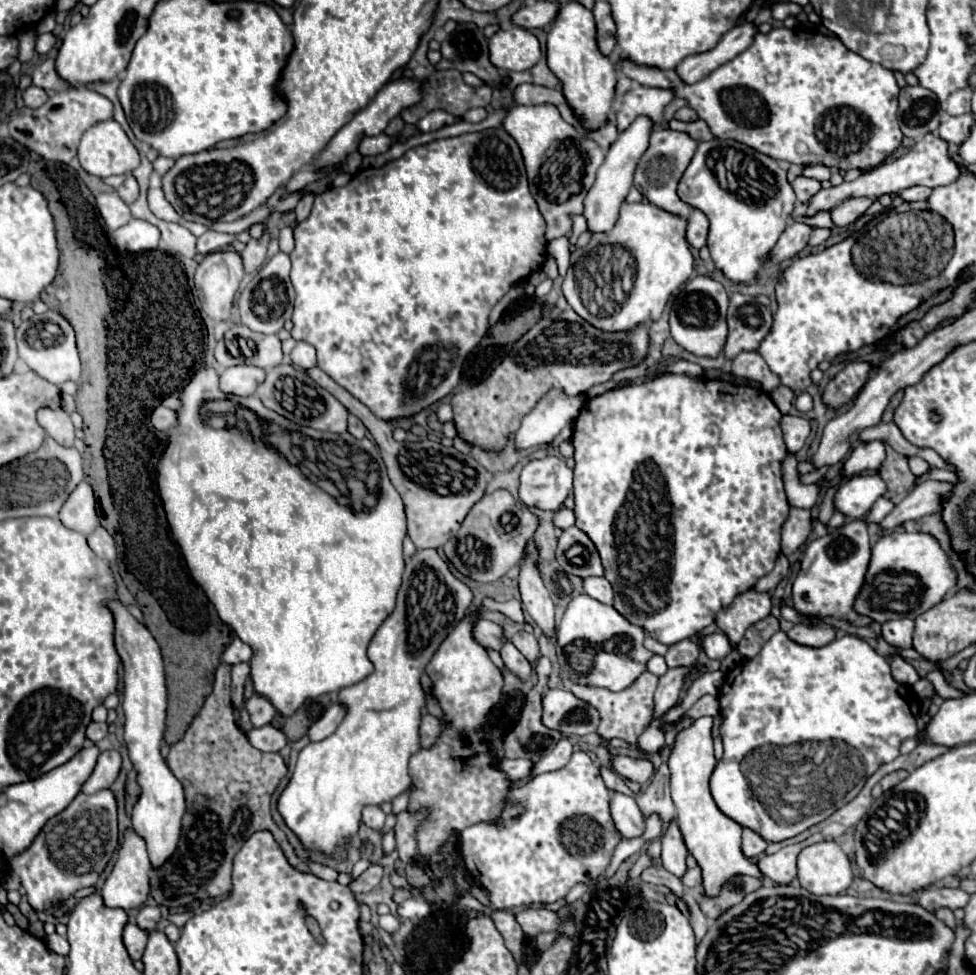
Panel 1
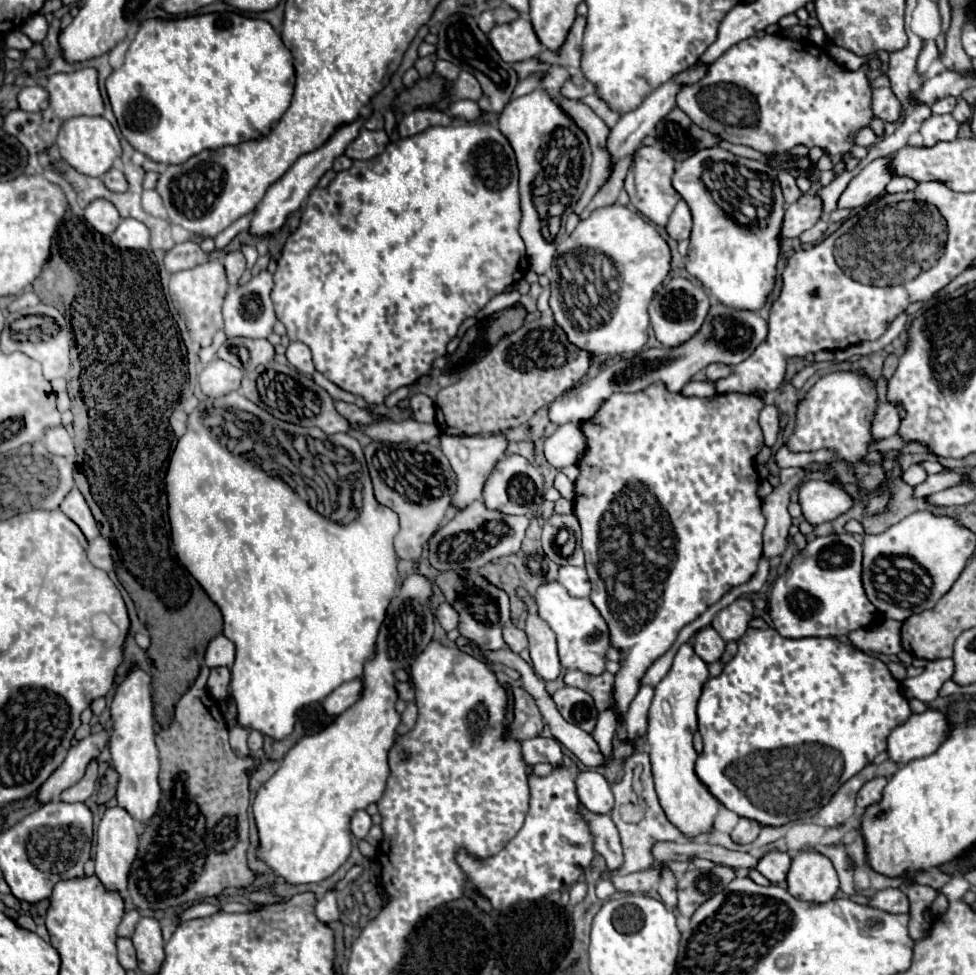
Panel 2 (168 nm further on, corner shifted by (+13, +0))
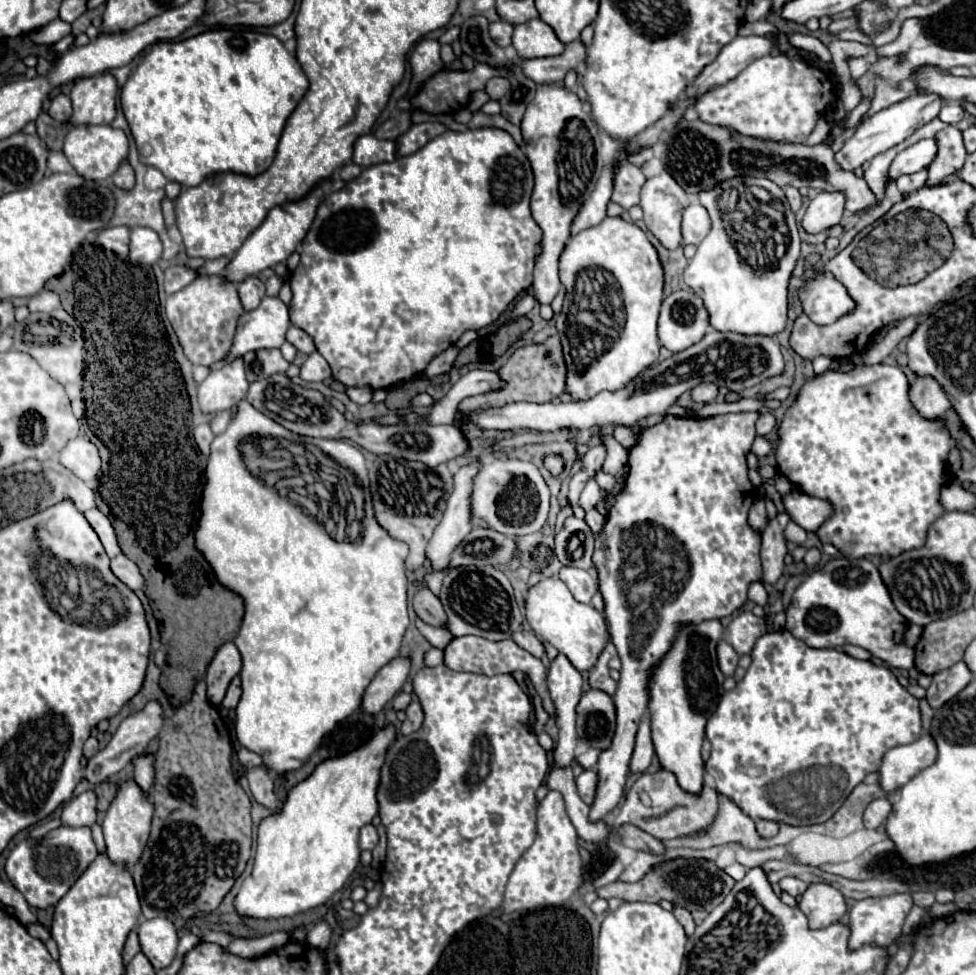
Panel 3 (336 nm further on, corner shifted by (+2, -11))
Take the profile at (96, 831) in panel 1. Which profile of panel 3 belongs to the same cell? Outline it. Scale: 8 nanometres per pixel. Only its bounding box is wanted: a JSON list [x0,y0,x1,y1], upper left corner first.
[5,827,97,909]

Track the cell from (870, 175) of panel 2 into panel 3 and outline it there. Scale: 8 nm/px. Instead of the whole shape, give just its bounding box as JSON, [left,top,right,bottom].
[889,139,937,183]

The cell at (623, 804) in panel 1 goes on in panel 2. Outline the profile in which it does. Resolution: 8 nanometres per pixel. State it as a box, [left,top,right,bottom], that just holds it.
[576,772,614,814]

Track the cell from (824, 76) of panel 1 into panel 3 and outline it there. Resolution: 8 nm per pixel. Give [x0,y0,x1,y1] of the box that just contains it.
[695,53,835,143]

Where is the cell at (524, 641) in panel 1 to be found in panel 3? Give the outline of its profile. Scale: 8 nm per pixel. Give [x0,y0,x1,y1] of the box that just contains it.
[513,631,545,657]

